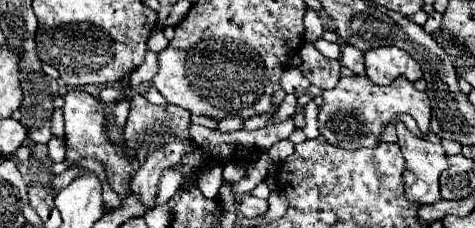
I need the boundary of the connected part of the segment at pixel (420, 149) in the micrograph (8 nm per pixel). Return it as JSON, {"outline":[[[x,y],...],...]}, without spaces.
{"outline":[[[397,121],[397,135],[397,145],[405,157],[403,179],[407,199],[419,205],[437,203],[441,199],[439,175],[449,167],[443,147],[415,137],[401,121]]]}

